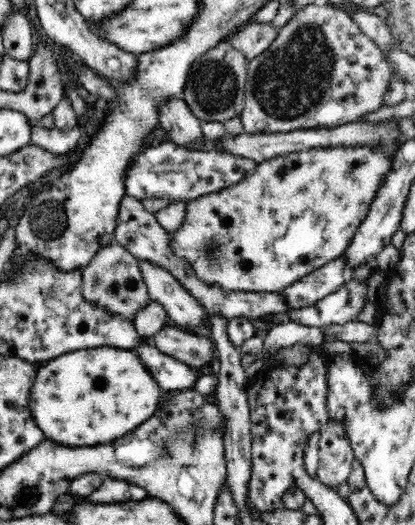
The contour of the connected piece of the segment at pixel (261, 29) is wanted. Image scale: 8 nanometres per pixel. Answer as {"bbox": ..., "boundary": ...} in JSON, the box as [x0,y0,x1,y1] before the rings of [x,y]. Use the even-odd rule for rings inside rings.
{"bbox":[227,22,280,61],"boundary":[[[249,22],[243,25],[237,32],[233,32],[227,39],[233,46],[239,49],[248,61],[261,56],[271,44],[280,28],[273,23],[257,24]]]}

